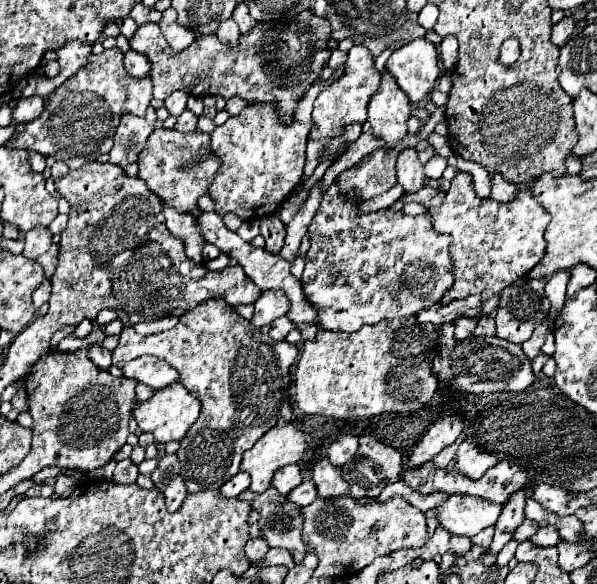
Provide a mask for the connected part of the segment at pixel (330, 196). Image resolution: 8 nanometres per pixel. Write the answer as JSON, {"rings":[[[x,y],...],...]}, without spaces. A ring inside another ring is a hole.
{"rings":[[[336,183],[326,189],[320,209],[308,227],[310,251],[306,255],[306,267],[302,275],[304,297],[318,311],[316,325],[328,331],[358,331],[364,325],[378,323],[382,319],[410,317],[432,305],[440,303],[444,293],[452,287],[452,257],[448,245],[452,237],[436,233],[428,213],[410,217],[404,211],[380,209],[372,213],[360,213],[360,201],[340,193]]]}

